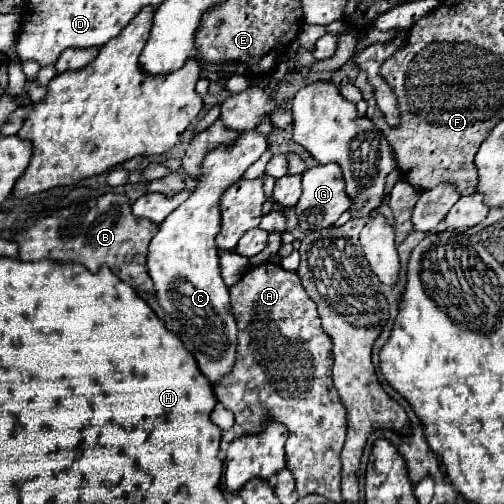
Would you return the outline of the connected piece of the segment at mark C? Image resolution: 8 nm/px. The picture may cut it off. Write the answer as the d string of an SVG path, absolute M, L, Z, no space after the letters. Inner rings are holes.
M244 131L228 145L218 145L208 151L196 177L196 187L190 197L174 209L162 223L148 251L148 273L154 281L160 307L176 323L176 335L194 355L200 371L210 383L220 381L236 357L236 323L230 311L228 287L220 277L218 247L214 243L220 231L220 197L244 171L262 155L266 139L256 131ZM222 323L222 327L220 327Z

